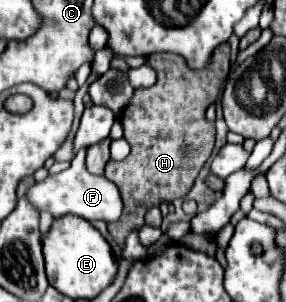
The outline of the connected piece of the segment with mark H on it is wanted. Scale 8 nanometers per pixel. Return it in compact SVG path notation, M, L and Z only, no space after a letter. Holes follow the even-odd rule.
M228 43L216 47L204 69L188 69L188 63L174 53L154 53L148 57L148 65L158 71L152 95L136 89L120 115L124 139L131 146L130 155L124 161L108 161L104 173L106 179L112 179L112 183L118 185L124 203L120 219L108 223L108 231L118 243L122 243L132 229L144 225L144 213L150 207L160 205L164 199L172 201L186 197L190 191L188 175L190 187L194 185L198 171L214 147L214 125L204 119L204 113L208 105L216 101L218 85L228 77L230 47ZM168 117L172 117L172 129Z

